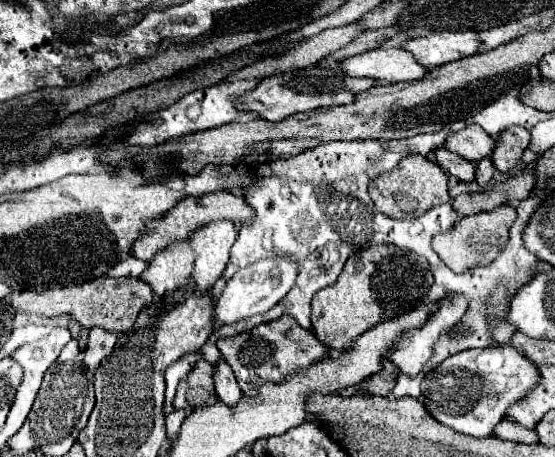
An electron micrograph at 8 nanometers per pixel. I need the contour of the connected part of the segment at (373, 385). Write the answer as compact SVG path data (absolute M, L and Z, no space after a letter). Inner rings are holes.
M390 360L384 362L384 372L382 374L374 374L372 380L362 382L362 390L368 394L380 394L380 396L388 396L396 384L396 374L398 374L398 366Z

